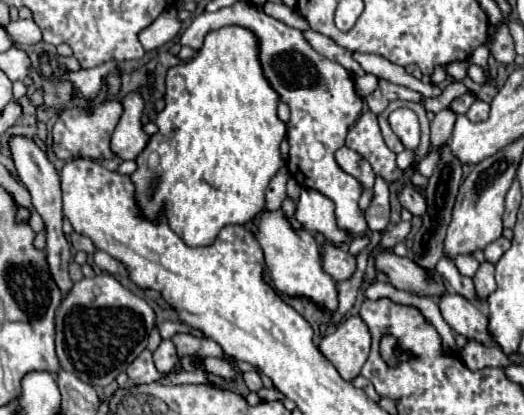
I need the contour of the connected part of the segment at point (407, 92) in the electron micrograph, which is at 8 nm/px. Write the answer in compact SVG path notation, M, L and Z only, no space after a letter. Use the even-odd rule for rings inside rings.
M380 79L378 81L378 87L374 89L374 93L370 93L366 97L366 103L370 107L372 113L382 113L390 101L394 99L404 99L404 101L416 101L416 103L424 103L424 97L408 87L402 87L402 85L394 85L386 79Z

